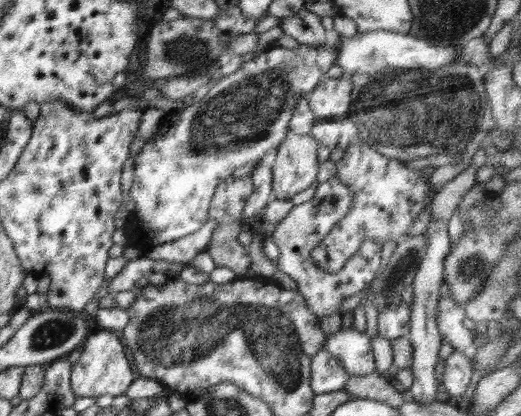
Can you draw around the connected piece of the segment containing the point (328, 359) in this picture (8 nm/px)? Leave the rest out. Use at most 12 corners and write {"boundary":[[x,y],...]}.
{"boundary":[[320,350],[312,358],[315,395],[343,389],[351,377],[339,359]]}

